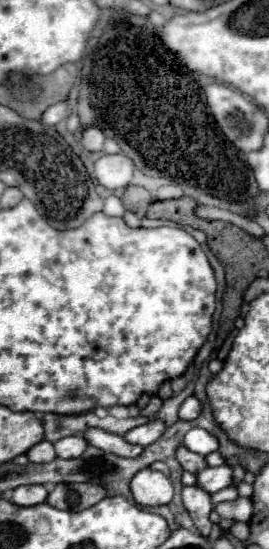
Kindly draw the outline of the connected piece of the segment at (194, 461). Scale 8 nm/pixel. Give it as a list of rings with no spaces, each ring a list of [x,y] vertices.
[[[178,447],[176,457],[178,457],[180,465],[182,465],[186,471],[194,471],[194,473],[196,473],[196,471],[200,471],[200,469],[204,469],[204,467],[206,467],[204,457],[202,457],[202,455],[198,455],[198,453],[188,451],[186,447]]]

